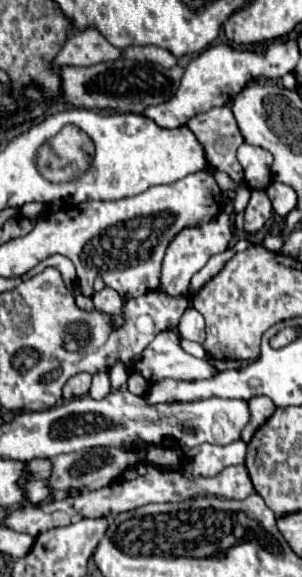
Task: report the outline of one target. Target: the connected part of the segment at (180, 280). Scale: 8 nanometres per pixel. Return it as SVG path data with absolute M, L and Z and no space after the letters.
M221 211L215 215L209 223L201 223L195 227L185 227L167 247L165 259L163 259L163 273L161 273L161 287L159 291L165 291L169 295L185 295L189 293L189 281L191 277L209 261L209 257L223 253L229 247L229 241L233 237L229 213Z

